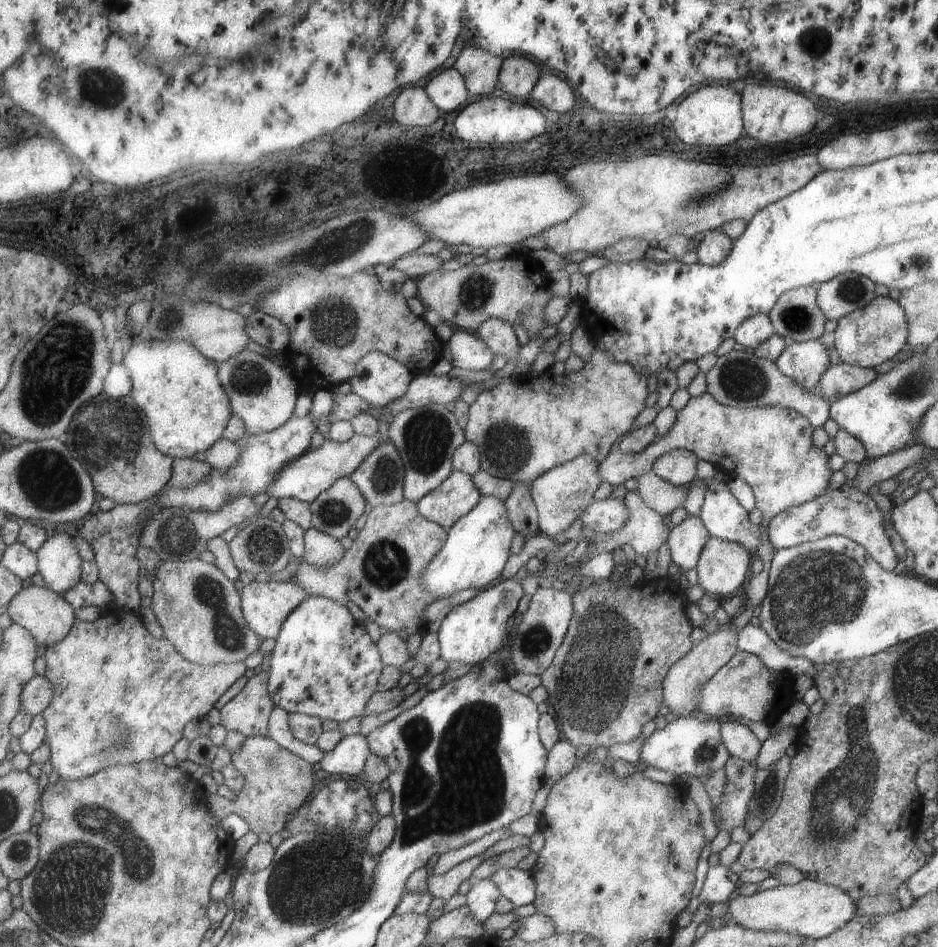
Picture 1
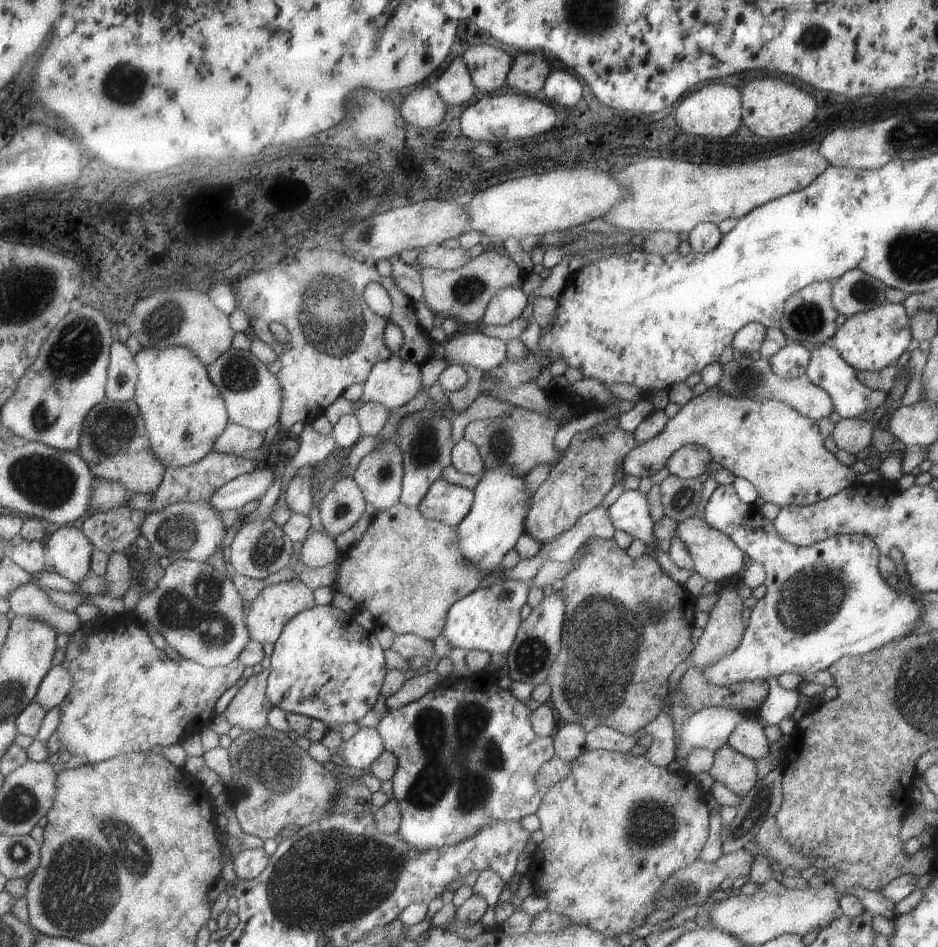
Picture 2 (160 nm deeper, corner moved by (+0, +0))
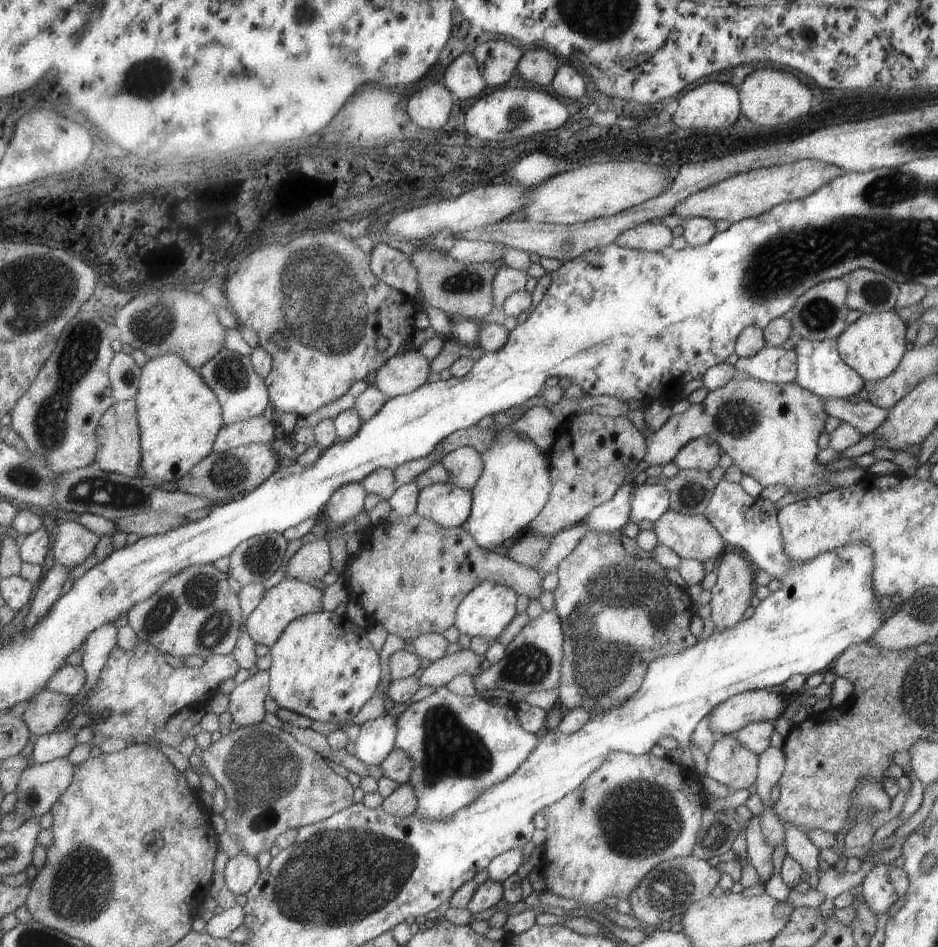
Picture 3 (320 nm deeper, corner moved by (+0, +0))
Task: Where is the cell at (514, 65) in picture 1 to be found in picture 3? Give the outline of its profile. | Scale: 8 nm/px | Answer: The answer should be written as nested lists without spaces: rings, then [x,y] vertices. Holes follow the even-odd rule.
[[[535,48],[535,50],[522,52],[515,71],[526,82],[531,82],[535,86],[541,86],[541,88],[547,88],[547,91],[550,91],[550,84],[556,70],[555,56],[543,48]]]

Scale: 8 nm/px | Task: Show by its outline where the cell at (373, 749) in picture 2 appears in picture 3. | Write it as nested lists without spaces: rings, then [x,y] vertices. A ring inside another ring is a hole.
[[[387,713],[365,721],[360,737],[355,742],[355,756],[367,764],[380,766],[397,747],[399,717]]]

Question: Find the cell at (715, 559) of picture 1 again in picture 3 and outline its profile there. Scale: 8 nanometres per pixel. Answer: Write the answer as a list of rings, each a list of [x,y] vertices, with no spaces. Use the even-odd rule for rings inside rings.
[[[668,508],[652,523],[652,531],[655,533],[658,544],[664,544],[667,548],[671,548],[681,559],[695,559],[702,564],[705,560],[714,562],[715,558],[720,558],[727,547],[704,515],[684,515]]]

